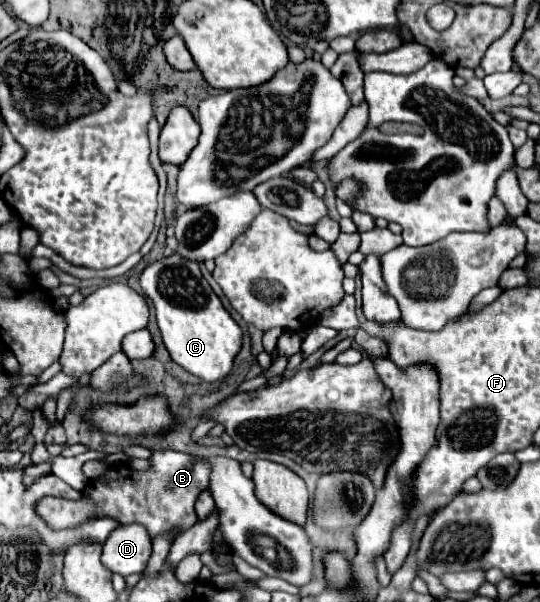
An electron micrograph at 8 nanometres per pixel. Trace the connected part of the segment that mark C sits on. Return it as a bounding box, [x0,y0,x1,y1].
[140,255,244,383]

